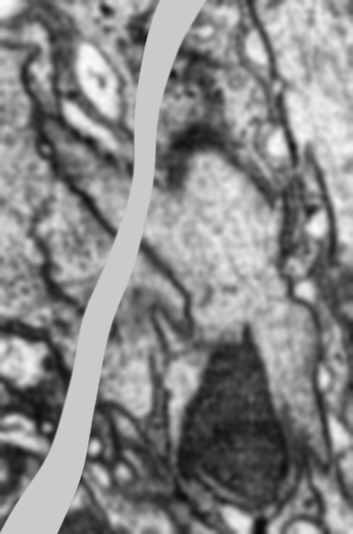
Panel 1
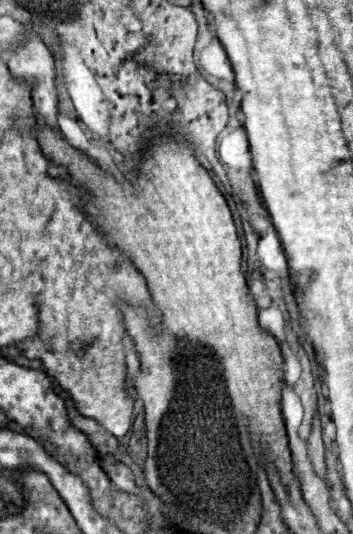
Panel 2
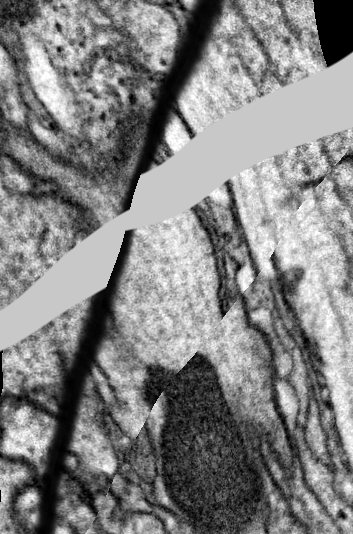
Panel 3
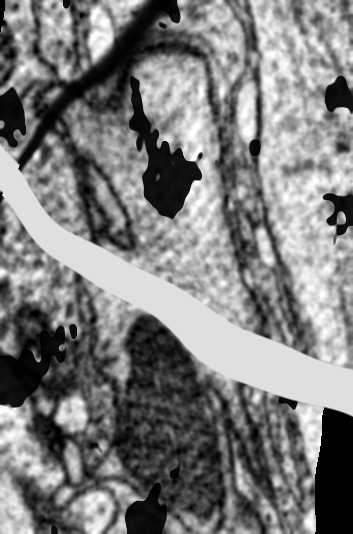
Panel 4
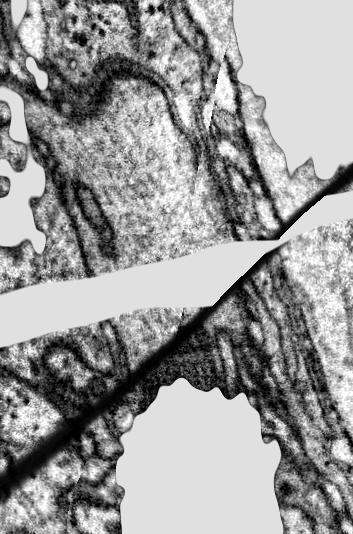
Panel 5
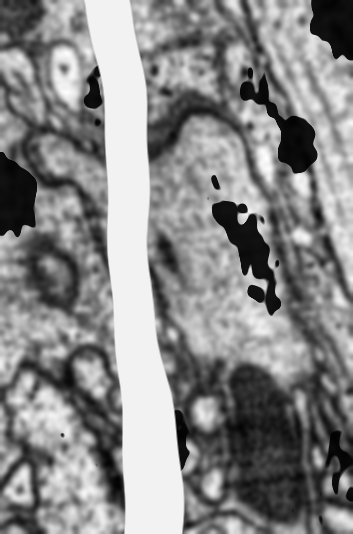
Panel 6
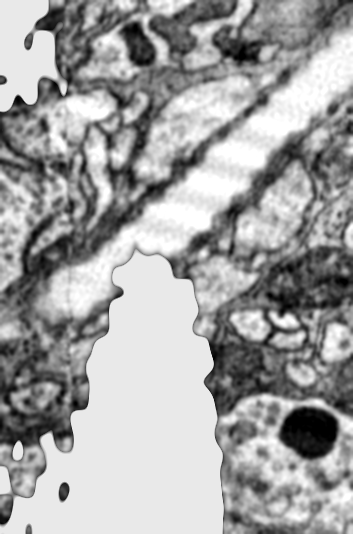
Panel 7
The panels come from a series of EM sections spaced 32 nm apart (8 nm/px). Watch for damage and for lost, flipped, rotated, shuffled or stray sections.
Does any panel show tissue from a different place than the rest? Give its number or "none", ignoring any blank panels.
7

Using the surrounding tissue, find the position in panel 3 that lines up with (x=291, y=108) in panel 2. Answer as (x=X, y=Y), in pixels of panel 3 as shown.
(x=210, y=86)

